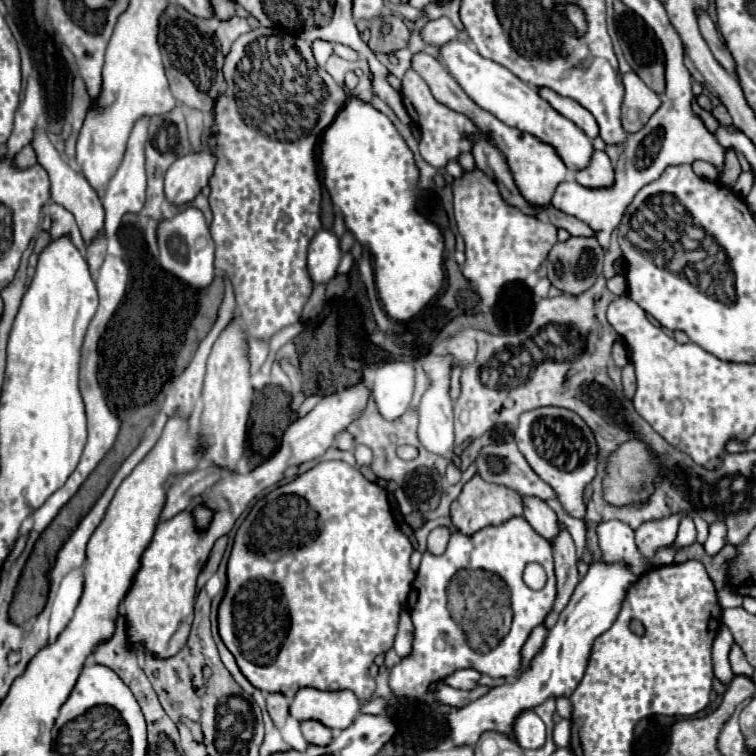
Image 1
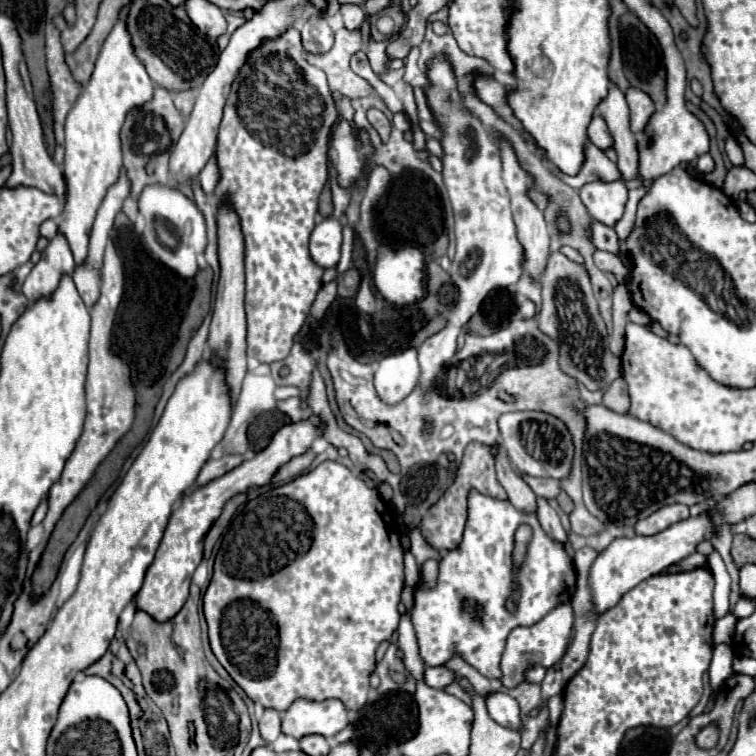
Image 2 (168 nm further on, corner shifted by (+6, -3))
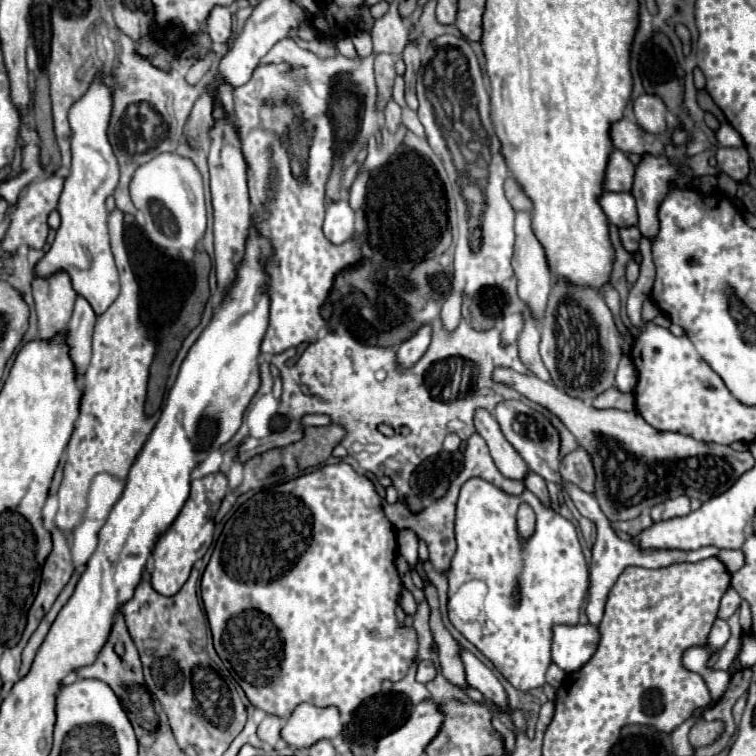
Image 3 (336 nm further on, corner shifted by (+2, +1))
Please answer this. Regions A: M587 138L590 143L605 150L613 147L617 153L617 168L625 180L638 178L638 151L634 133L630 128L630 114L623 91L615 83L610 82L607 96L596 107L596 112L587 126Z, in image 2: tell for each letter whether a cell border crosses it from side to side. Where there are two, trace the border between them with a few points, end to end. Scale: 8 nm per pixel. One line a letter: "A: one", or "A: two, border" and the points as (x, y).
A: two, border (596, 112), (604, 120), (612, 139), (612, 146)

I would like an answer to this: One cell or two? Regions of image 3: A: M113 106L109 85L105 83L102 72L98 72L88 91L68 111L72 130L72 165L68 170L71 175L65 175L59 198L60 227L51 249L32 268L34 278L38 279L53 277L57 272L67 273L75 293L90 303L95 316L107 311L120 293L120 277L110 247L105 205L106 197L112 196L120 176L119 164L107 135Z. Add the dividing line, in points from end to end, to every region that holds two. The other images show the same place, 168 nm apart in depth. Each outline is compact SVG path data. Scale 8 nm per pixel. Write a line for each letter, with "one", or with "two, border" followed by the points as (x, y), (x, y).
A: one

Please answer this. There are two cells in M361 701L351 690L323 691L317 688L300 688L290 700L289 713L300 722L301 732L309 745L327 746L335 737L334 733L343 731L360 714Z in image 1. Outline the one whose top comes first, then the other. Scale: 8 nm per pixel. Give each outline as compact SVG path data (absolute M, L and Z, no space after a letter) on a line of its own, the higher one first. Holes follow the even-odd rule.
M300 688L290 700L289 713L299 722L316 720L332 732L343 731L360 714L361 701L351 690L323 691Z
M316 720L300 722L300 727L302 735L309 745L327 746L335 737L334 732L330 728L326 728L323 724L317 723Z

